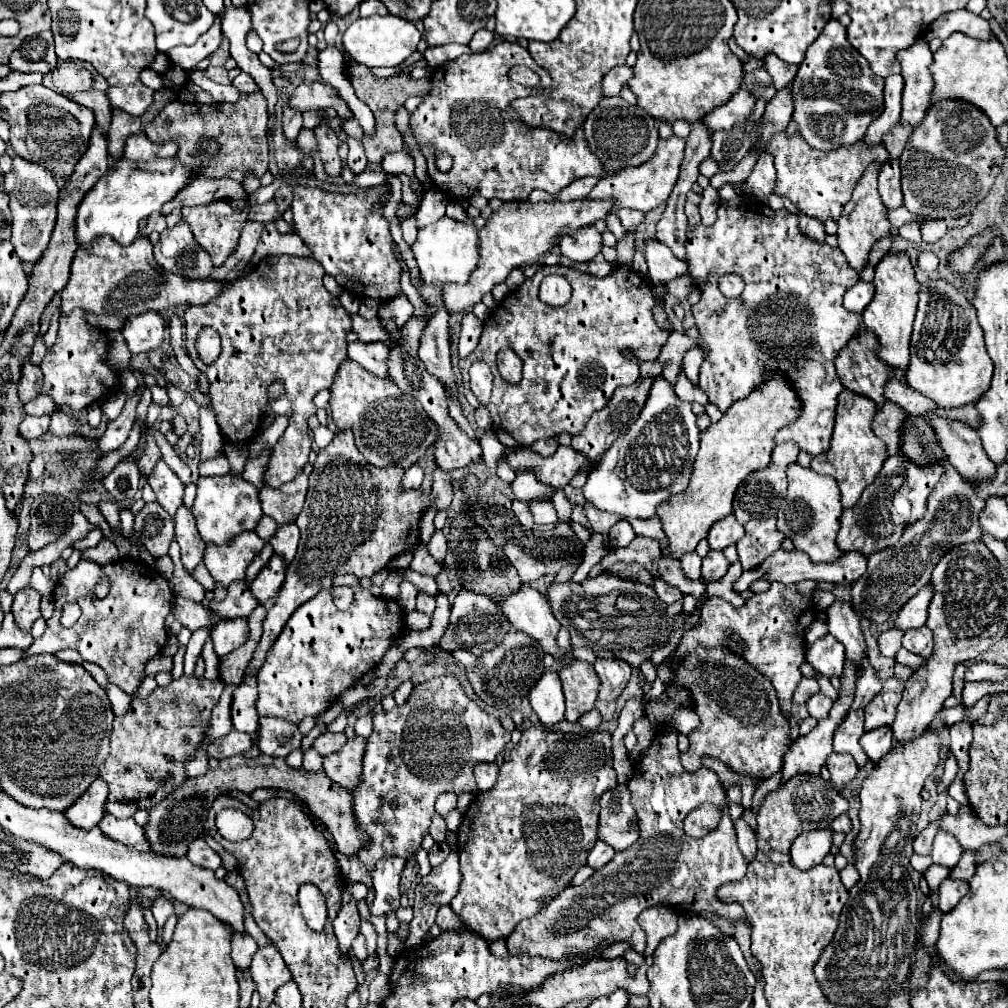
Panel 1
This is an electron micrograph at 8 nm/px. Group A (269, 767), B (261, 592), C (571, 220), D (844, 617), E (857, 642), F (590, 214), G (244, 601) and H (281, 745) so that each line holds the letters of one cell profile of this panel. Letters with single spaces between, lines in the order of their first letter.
A
B
C F
D E
G
H

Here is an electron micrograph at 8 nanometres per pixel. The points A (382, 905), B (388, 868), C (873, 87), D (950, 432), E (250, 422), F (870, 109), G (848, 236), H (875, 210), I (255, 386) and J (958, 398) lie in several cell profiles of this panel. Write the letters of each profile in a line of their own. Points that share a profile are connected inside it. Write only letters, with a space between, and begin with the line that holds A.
A B
C F
D
E I
G H
J

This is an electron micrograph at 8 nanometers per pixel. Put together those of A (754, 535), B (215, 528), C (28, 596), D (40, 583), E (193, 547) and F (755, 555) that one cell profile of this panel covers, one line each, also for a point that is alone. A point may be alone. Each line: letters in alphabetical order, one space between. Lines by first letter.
A F
B
C
D
E

